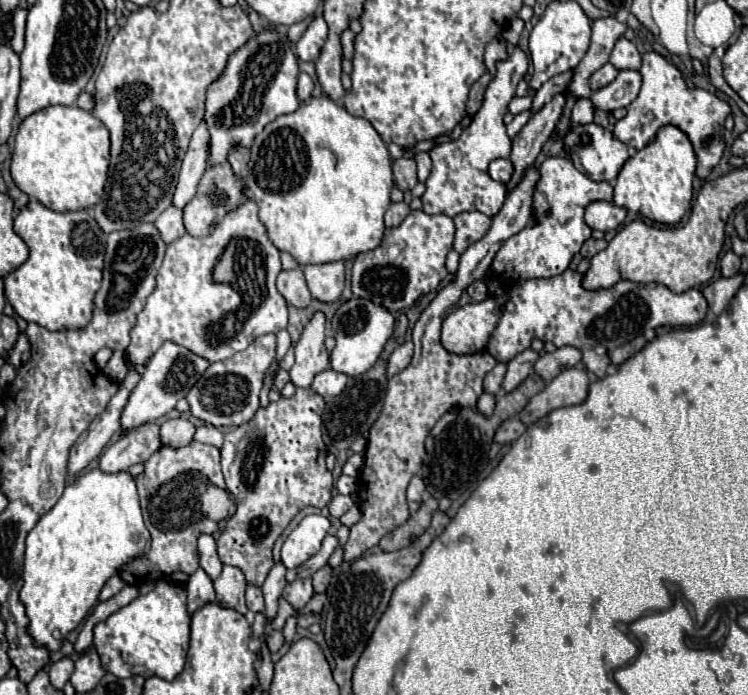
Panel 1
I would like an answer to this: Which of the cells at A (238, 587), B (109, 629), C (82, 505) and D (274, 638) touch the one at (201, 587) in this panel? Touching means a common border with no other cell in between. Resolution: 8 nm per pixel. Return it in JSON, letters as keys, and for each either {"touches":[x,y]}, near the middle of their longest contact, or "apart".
{"A":{"touches":[214,590]},"B":{"touches":[186,600]},"C":"apart","D":"apart"}

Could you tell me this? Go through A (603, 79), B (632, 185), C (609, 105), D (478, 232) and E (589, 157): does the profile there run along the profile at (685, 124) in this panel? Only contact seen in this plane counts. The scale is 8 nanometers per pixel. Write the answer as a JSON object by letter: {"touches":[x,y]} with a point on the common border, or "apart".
{"A":"apart","B":{"touches":[684,133]},"C":{"touches":[639,89]},"D":"apart","E":{"touches":[620,140]}}

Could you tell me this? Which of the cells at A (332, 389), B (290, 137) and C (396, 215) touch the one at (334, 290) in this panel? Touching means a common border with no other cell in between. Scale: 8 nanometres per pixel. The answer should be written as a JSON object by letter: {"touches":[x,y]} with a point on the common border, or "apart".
{"A":"apart","B":{"touches":[323,263]},"C":"apart"}

